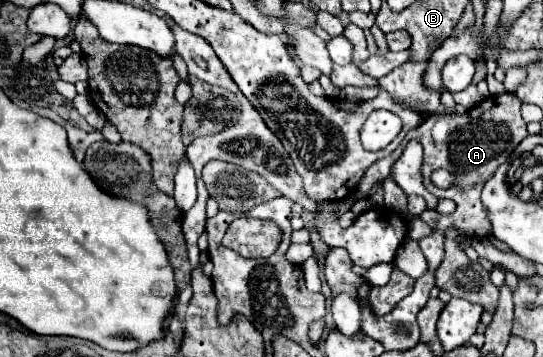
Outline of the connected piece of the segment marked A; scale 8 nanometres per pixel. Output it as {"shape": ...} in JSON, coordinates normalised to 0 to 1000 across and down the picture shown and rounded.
{"shape":[[[926,261],[919,272],[901,272],[886,294],[864,305],[853,322],[842,317],[801,317],[794,322],[775,356],[762,359],[748,375],[744,395],[716,437],[698,445],[672,479],[672,490],[661,507],[661,535],[680,535],[691,513],[720,496],[722,465],[738,437],[740,423],[753,395],[768,389],[779,406],[779,518],[797,546],[812,546],[794,507],[790,490],[801,473],[834,473],[838,490],[845,490],[845,513],[820,535],[820,557],[838,563],[842,585],[834,602],[808,602],[805,591],[779,591],[775,613],[797,641],[797,647],[823,647],[827,636],[849,641],[867,664],[893,664],[904,658],[904,619],[897,608],[897,585],[886,569],[886,529],[890,518],[908,496],[919,462],[926,462],[945,417],[971,384],[971,350],[959,328],[959,283],[945,261]]]}

